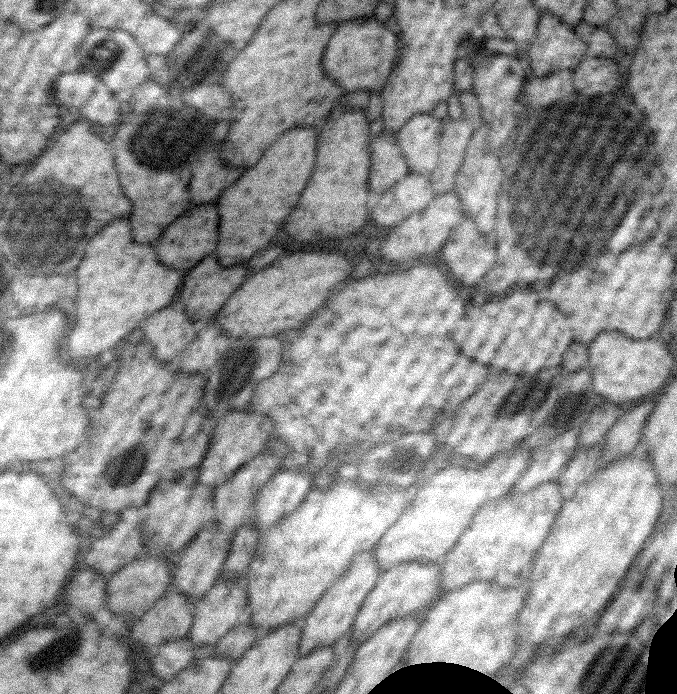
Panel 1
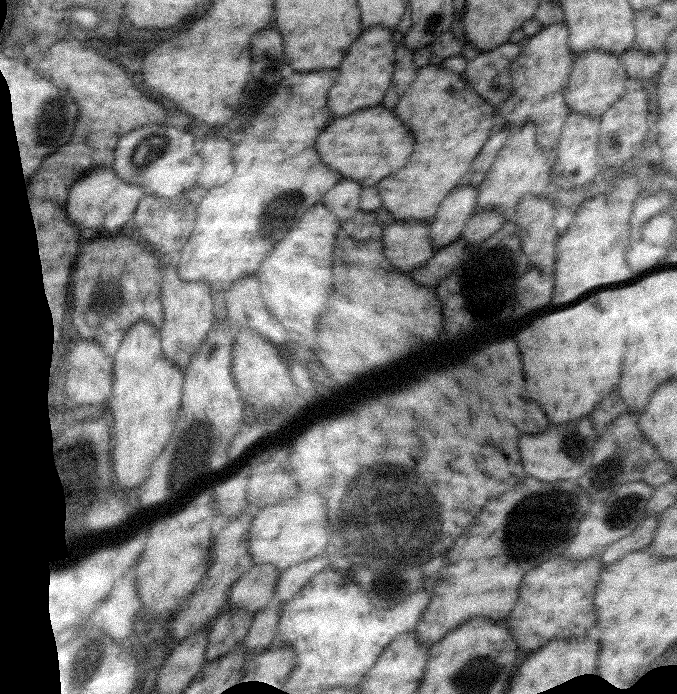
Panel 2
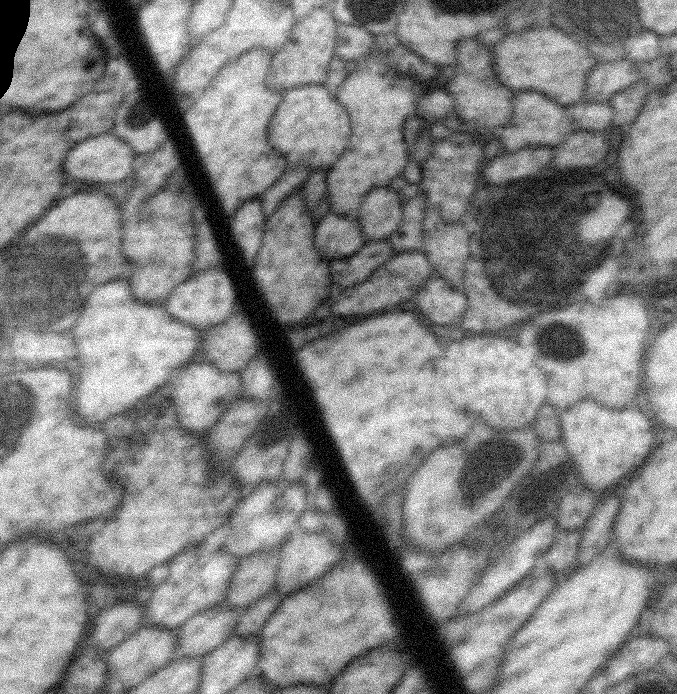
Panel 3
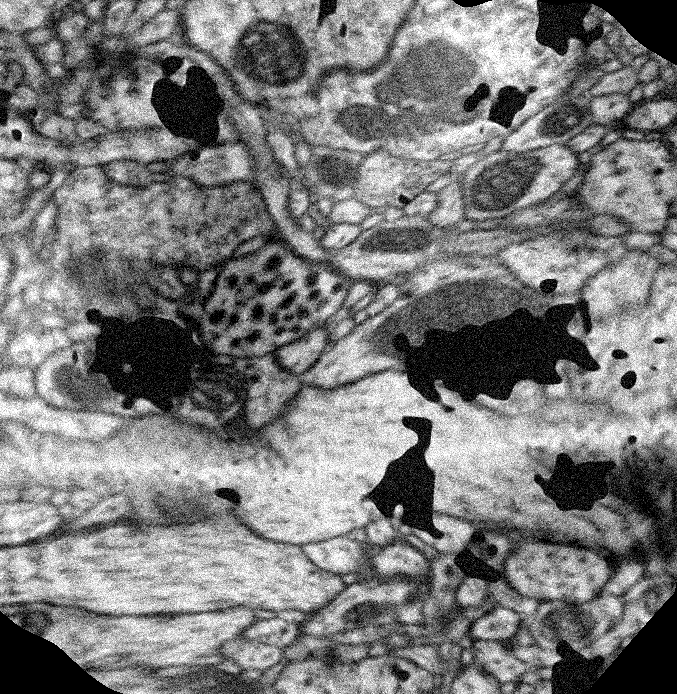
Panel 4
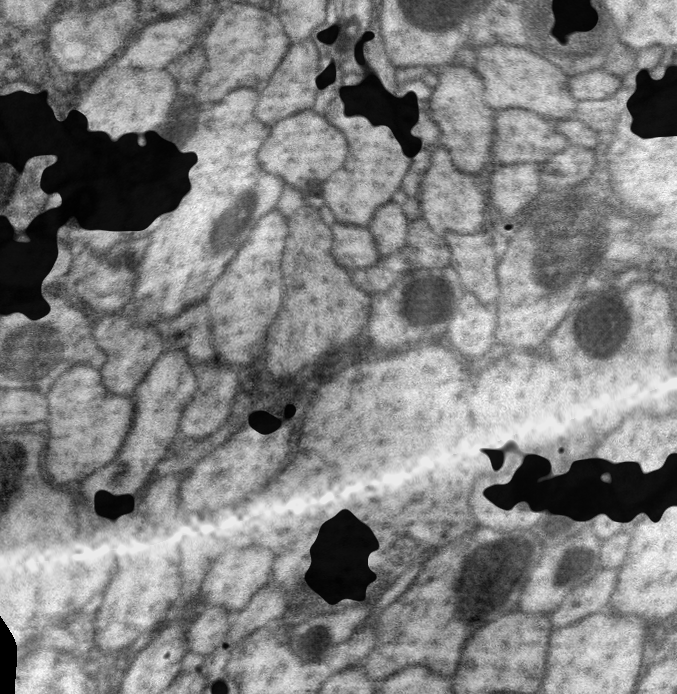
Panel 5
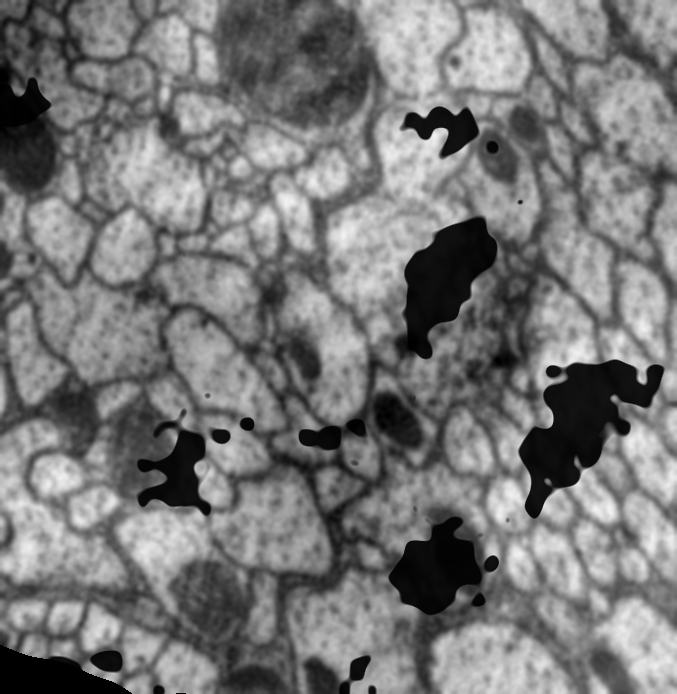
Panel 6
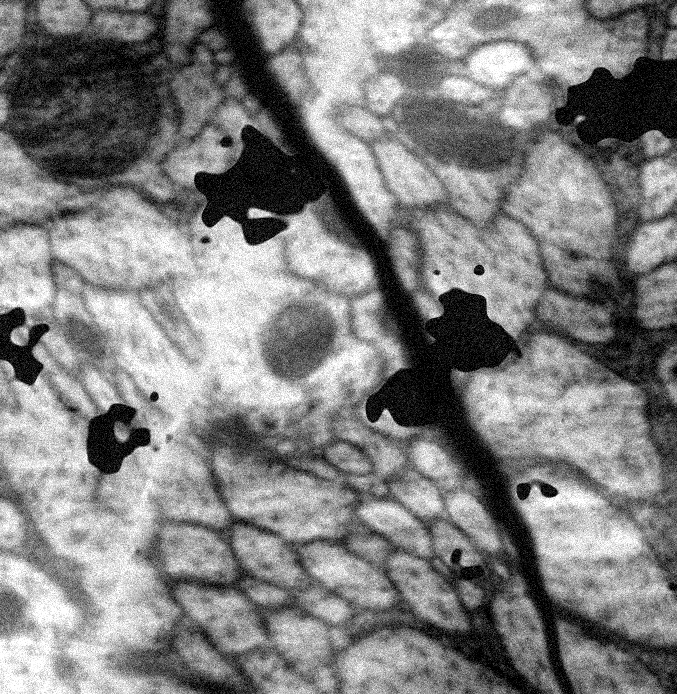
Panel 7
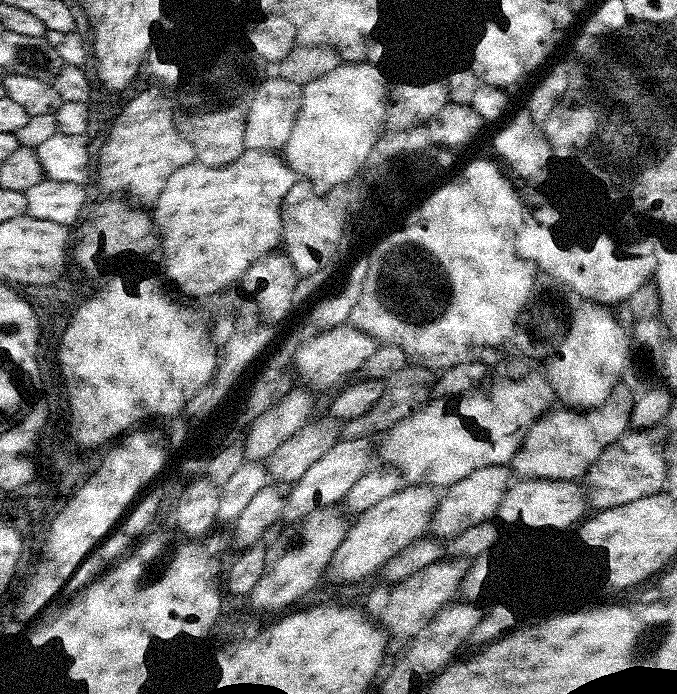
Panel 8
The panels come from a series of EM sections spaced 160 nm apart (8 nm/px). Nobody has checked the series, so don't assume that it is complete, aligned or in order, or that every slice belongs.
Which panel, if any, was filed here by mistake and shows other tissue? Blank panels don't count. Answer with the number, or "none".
4

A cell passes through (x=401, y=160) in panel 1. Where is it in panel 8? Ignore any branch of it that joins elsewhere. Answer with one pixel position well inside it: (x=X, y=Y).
(x=455, y=123)

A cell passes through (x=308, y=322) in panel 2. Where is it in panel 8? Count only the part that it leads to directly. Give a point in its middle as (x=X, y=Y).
(x=343, y=115)

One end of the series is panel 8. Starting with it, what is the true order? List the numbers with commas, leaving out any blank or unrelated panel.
8, 7, 6, 1, 3, 5, 2

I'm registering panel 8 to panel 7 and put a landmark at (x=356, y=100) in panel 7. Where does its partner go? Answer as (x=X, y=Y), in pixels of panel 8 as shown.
(x=284, y=61)

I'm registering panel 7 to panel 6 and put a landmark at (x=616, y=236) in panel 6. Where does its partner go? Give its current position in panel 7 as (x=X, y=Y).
(x=167, y=535)

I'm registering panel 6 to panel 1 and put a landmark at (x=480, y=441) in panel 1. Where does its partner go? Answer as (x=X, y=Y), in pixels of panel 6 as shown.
(x=531, y=231)

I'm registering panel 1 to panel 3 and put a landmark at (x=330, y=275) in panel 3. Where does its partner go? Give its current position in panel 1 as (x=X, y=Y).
(x=361, y=223)

